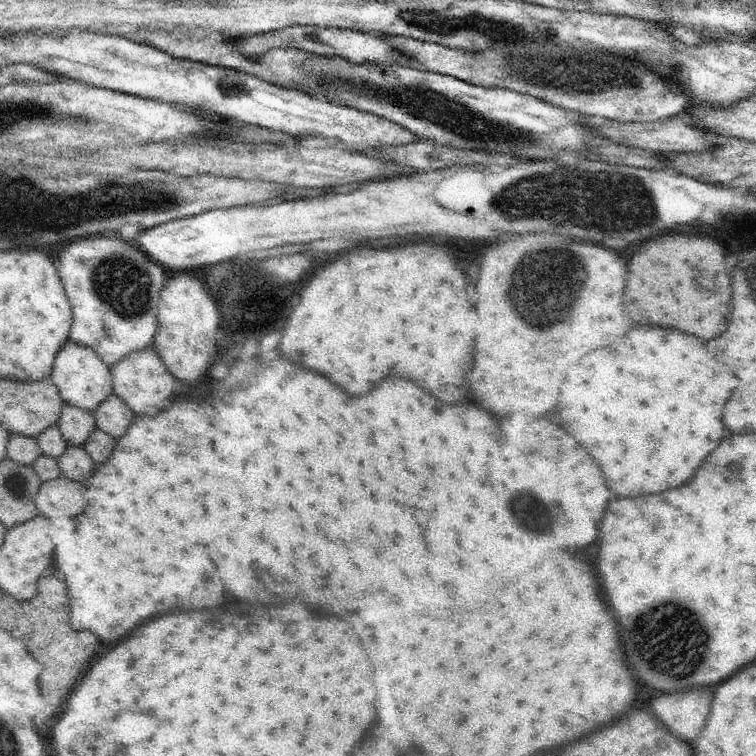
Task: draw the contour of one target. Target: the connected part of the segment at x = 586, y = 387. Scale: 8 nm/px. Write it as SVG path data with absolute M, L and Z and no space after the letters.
M636 326L628 330L614 348L598 350L598 356L590 356L586 364L578 364L574 368L574 376L566 380L566 388L562 388L562 404L558 404L558 416L562 422L564 432L568 432L582 448L588 450L588 454L594 458L598 468L602 468L602 474L606 478L606 486L620 498L636 498L636 496L652 496L660 492L668 492L670 488L680 488L682 484L688 484L696 470L702 466L702 462L712 454L712 450L722 442L724 438L724 424L722 424L722 408L730 400L732 390L738 386L738 380L734 374L718 360L714 360L714 354L710 354L694 336L676 332L676 330L664 330L664 328L650 328L650 326Z

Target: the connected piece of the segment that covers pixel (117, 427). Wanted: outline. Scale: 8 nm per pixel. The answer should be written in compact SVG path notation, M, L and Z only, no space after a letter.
M114 393L98 405L95 415L97 428L102 428L116 441L128 432L130 424L137 418L136 412Z

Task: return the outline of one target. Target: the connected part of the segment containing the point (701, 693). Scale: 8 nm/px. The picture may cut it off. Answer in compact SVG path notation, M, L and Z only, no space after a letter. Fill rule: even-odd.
M694 688L688 692L682 690L654 698L650 708L658 720L674 732L674 736L690 742L704 728L714 697L715 694L708 688Z

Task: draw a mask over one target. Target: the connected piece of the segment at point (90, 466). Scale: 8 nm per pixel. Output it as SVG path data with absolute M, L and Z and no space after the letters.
M67 446L64 455L57 462L61 476L82 486L85 486L86 480L90 480L90 476L94 474L94 461L83 447Z

